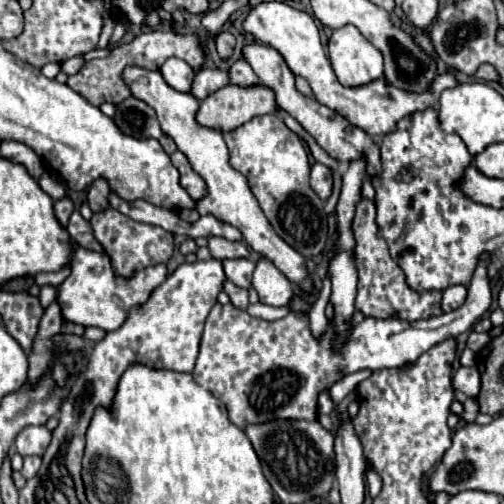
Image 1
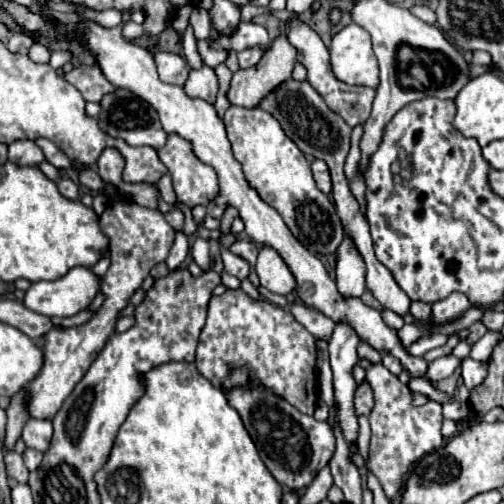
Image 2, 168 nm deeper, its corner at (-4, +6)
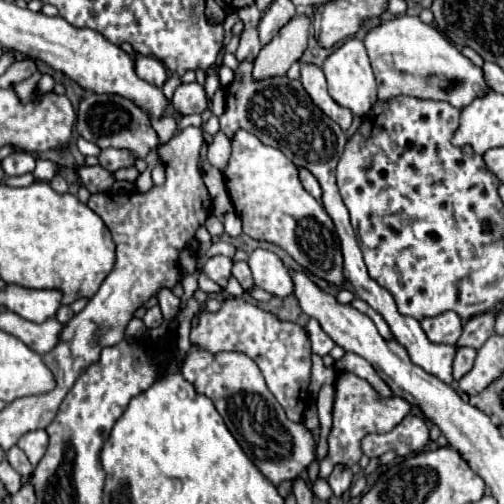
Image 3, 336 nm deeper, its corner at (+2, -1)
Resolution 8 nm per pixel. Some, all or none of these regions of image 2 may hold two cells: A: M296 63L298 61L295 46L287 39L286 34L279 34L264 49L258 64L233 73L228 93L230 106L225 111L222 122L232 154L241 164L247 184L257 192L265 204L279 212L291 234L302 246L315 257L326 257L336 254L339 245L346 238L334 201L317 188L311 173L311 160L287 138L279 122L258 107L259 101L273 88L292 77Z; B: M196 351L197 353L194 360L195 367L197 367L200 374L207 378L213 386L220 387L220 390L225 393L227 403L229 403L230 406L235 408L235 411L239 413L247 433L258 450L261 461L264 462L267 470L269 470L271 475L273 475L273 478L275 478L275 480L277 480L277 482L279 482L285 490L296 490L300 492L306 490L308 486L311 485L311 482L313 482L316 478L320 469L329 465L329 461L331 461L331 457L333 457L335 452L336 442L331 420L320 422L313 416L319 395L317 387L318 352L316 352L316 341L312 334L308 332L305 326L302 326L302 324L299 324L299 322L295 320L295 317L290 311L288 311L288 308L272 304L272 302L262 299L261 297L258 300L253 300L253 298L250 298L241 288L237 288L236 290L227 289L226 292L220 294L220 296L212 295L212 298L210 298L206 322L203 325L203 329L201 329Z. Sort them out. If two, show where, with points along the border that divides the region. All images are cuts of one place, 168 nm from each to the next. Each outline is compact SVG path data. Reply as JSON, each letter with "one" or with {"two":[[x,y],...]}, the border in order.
{"A":{"two":[[230,104],[244,106],[257,107]]},"B":{"two":[[220,387],[232,387],[250,379],[280,395],[303,413],[312,415]]}}

